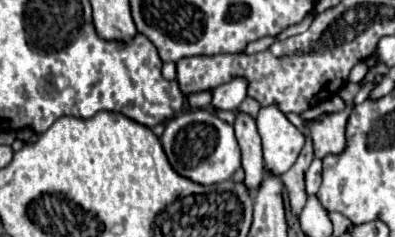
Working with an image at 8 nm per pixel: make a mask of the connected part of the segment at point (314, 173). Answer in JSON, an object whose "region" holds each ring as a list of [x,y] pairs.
{"region":[[[314,159],[310,169],[306,171],[306,191],[308,191],[308,195],[314,195],[318,191],[320,181],[322,181],[322,161]]]}

